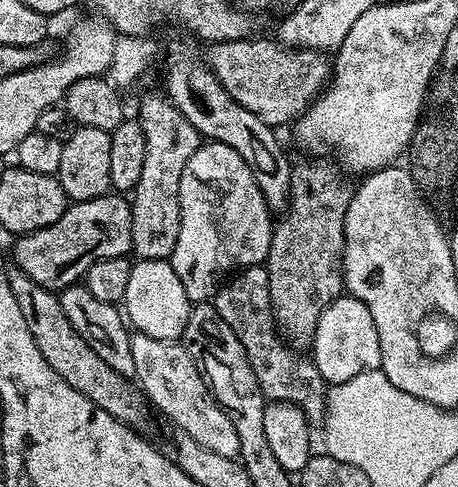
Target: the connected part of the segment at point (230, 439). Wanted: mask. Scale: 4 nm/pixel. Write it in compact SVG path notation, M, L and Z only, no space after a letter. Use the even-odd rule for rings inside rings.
M135 332L131 342L136 367L134 379L150 407L158 415L160 412L168 416L182 435L193 438L193 442L201 442L205 450L213 450L213 454L222 454L225 458L238 457L237 430L233 430L233 422L229 422L227 412L212 396L199 365L184 350L182 343L149 338L146 332Z

